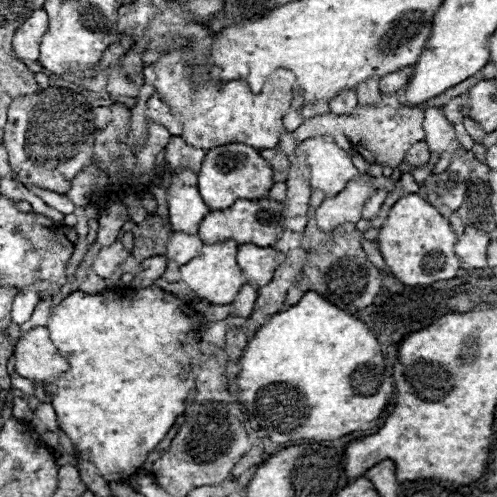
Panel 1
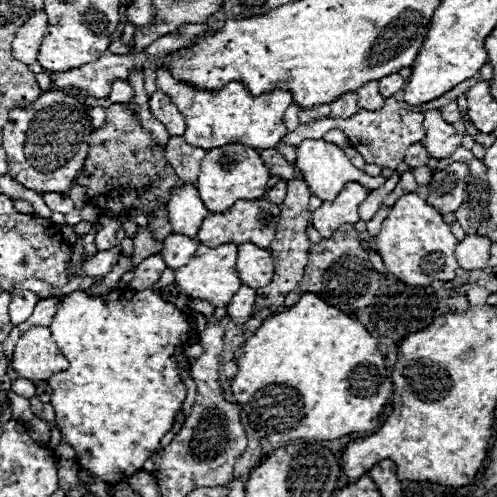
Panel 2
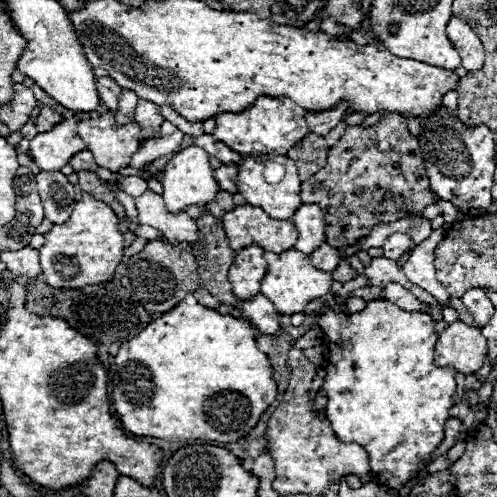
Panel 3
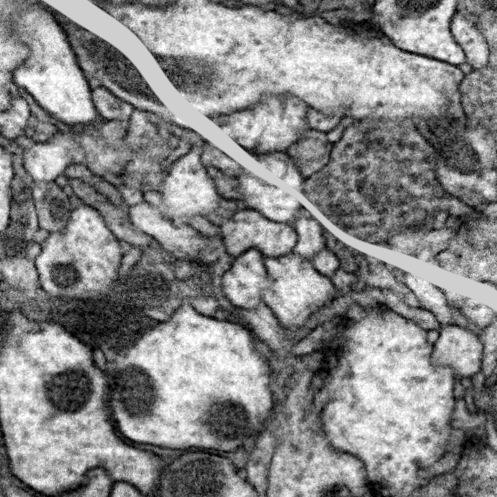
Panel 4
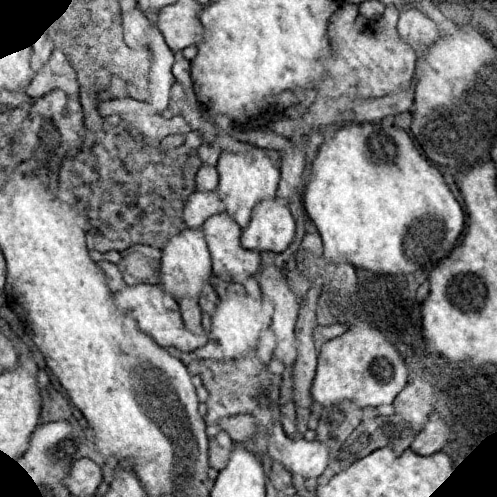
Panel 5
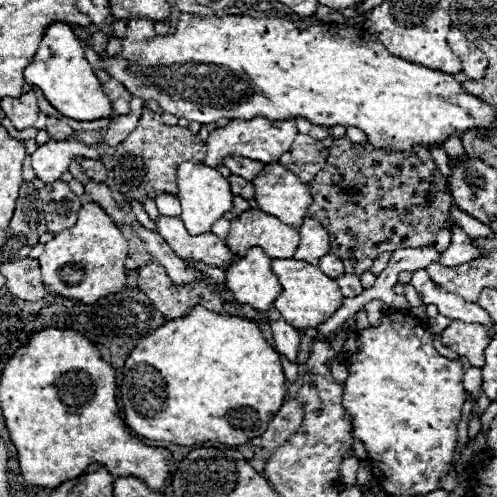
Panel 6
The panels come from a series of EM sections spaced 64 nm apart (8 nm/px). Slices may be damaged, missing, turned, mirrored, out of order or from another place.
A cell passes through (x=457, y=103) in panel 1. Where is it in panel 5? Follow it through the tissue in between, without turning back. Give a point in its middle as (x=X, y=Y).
(x=281, y=476)

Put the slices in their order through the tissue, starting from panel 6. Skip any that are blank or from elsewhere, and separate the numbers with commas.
6, 5, 4, 3, 2, 1

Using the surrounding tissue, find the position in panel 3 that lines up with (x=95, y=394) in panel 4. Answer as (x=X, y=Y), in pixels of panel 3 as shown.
(x=99, y=388)

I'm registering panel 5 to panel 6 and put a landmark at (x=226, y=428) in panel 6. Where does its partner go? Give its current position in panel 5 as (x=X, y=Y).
(x=400, y=149)

